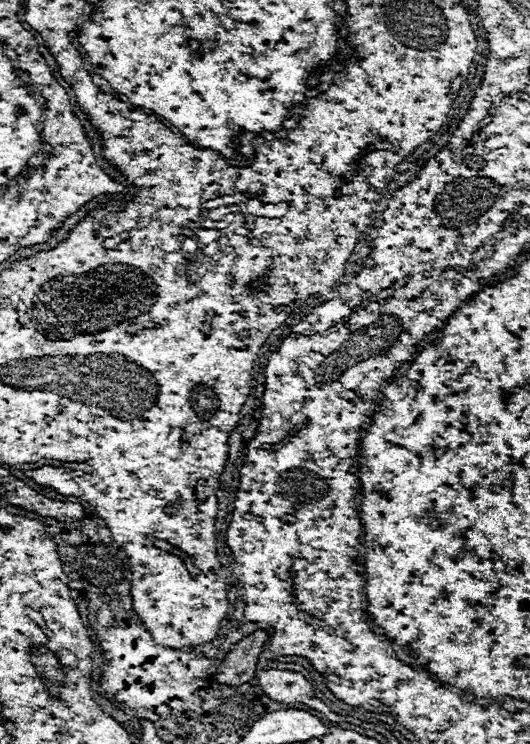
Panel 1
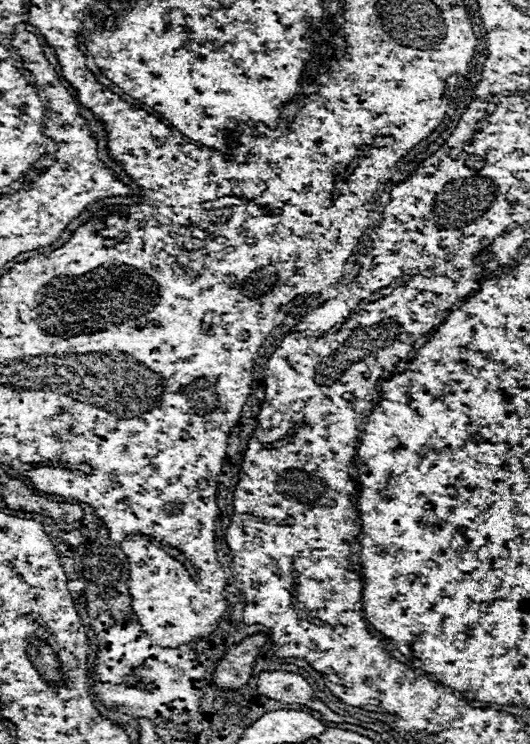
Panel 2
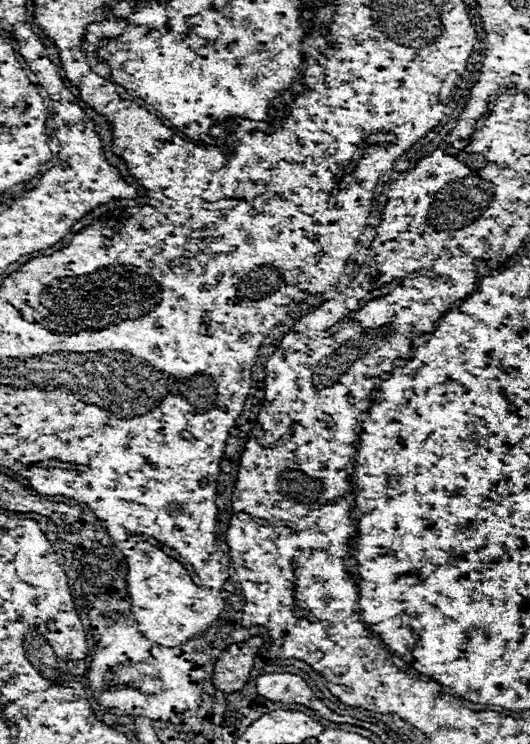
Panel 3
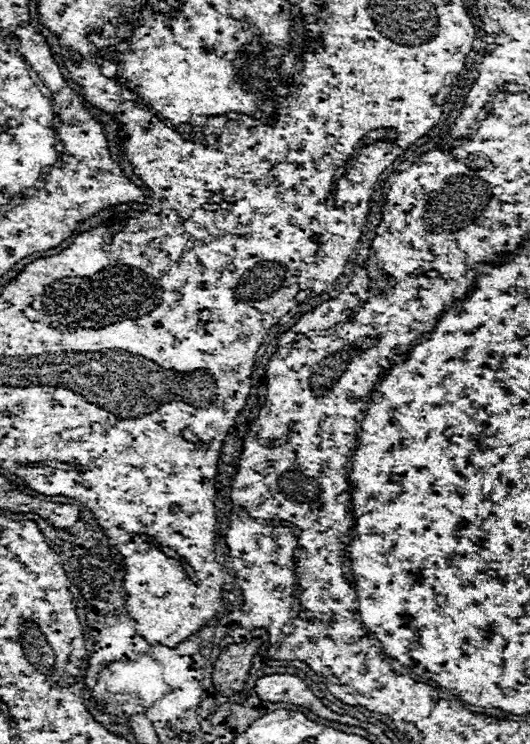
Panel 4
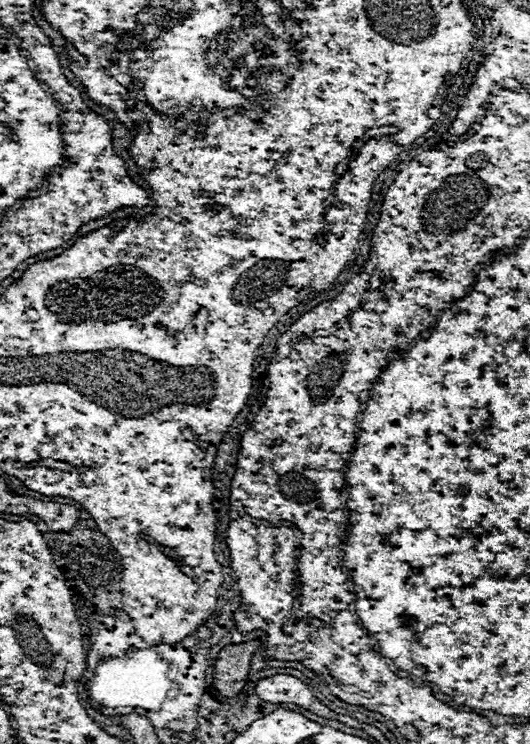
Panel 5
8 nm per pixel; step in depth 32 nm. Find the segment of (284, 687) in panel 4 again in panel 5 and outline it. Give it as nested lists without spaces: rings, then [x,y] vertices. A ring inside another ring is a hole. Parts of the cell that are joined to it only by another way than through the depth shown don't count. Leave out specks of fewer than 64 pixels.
[[[276,674],[270,678],[262,678],[256,682],[256,694],[260,696],[260,700],[264,702],[272,702],[272,704],[298,704],[306,710],[310,710],[312,714],[320,716],[320,718],[332,718],[332,710],[328,706],[324,706],[310,690],[308,686],[290,676],[290,674]]]

